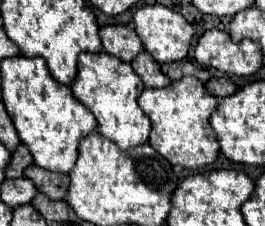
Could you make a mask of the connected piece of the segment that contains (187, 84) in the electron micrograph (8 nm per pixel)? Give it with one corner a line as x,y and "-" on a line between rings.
184,76
164,88
146,88
140,94
138,104
152,122
152,132
148,140
150,146
156,148
164,158
168,158
168,162
198,170
218,158
220,146
208,122
210,114
216,110
218,98
212,96
198,78

